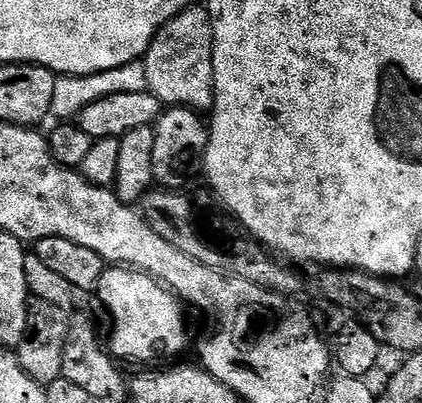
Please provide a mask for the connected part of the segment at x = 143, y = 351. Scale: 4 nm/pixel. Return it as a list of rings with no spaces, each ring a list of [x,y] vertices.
[[[108,266],[99,282],[98,295],[104,309],[111,314],[109,351],[116,360],[136,359],[139,363],[147,363],[150,359],[171,359],[186,349],[184,308],[176,296],[151,276],[130,267]]]

